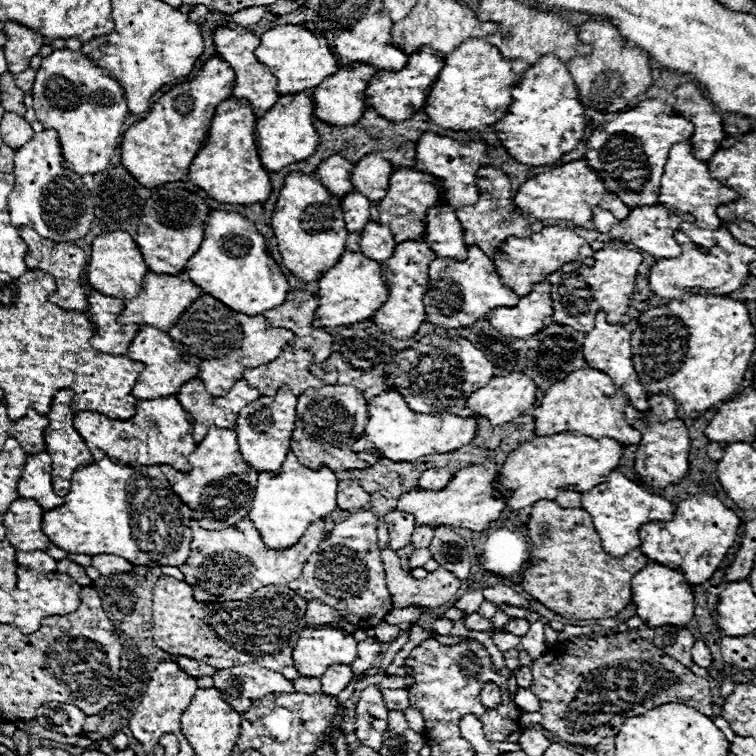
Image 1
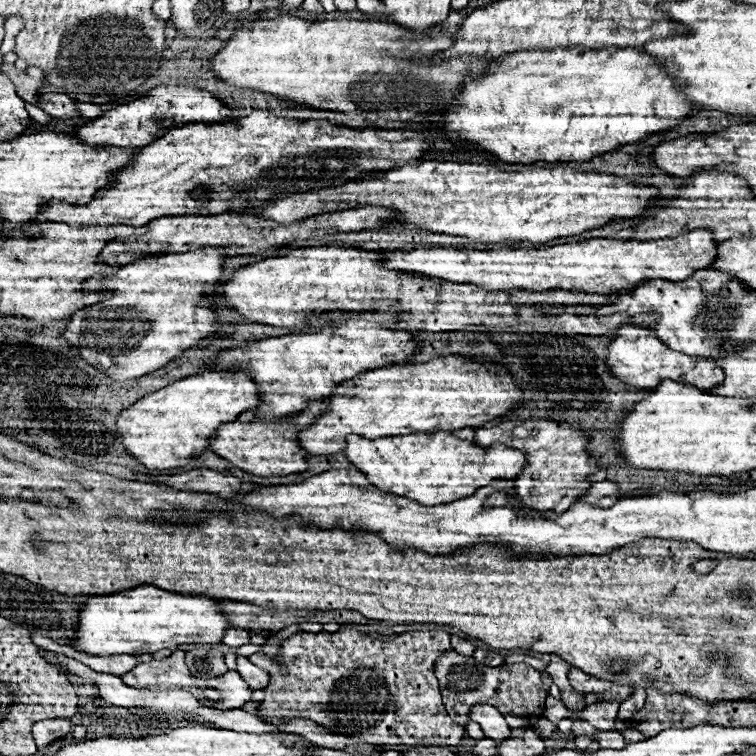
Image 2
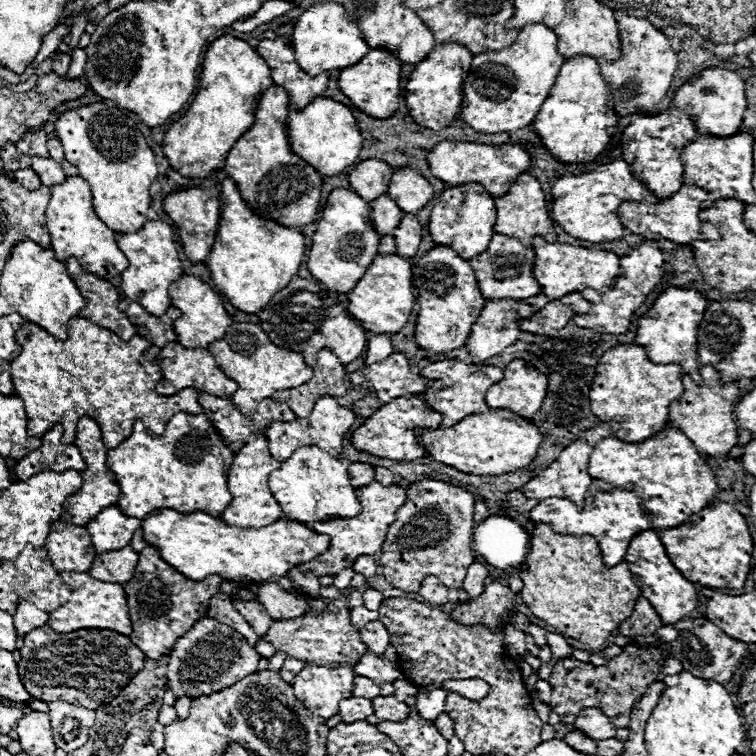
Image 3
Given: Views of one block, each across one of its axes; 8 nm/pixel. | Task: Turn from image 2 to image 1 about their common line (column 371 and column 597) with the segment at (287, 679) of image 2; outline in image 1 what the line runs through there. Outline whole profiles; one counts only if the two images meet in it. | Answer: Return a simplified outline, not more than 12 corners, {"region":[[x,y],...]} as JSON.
{"region":[[636,630],[554,644],[542,728],[596,746],[664,702],[714,716],[708,680]]}

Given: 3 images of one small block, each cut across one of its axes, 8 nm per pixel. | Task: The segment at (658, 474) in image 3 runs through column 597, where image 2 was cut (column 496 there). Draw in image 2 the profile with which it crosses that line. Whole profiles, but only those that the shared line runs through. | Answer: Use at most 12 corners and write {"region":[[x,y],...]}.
{"region":[[450,432],[350,434],[372,486],[426,506],[512,480],[524,454]]}

